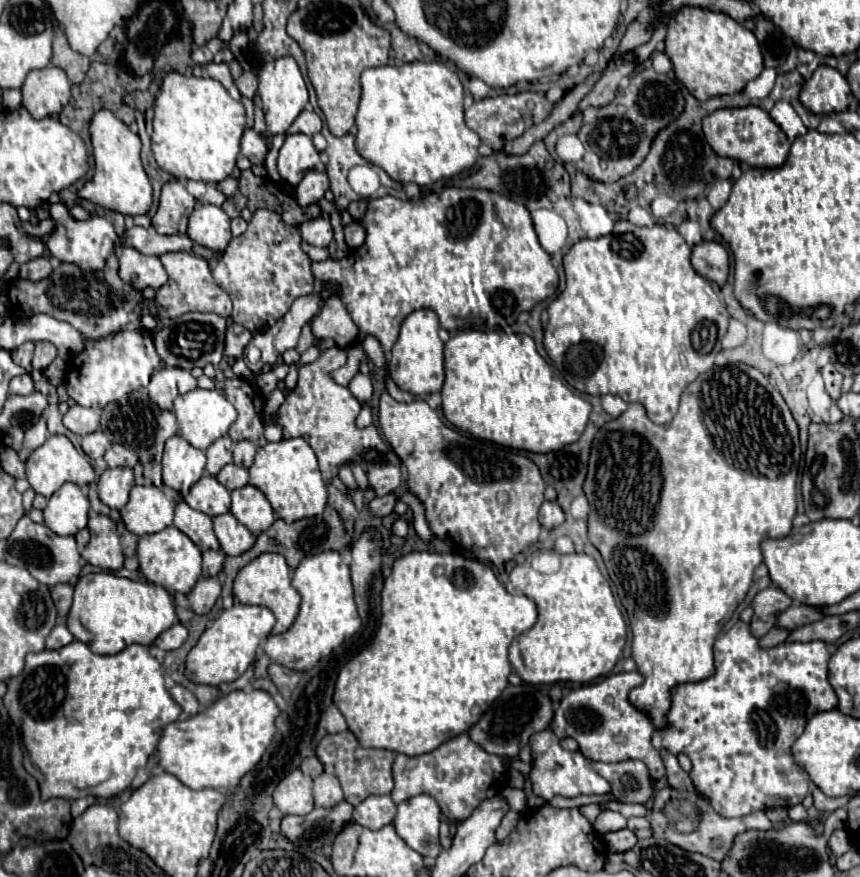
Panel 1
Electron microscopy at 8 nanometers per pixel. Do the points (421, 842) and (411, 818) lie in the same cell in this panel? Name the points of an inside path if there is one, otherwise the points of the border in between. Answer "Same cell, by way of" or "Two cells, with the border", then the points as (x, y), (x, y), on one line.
Same cell, by way of (418, 829)

